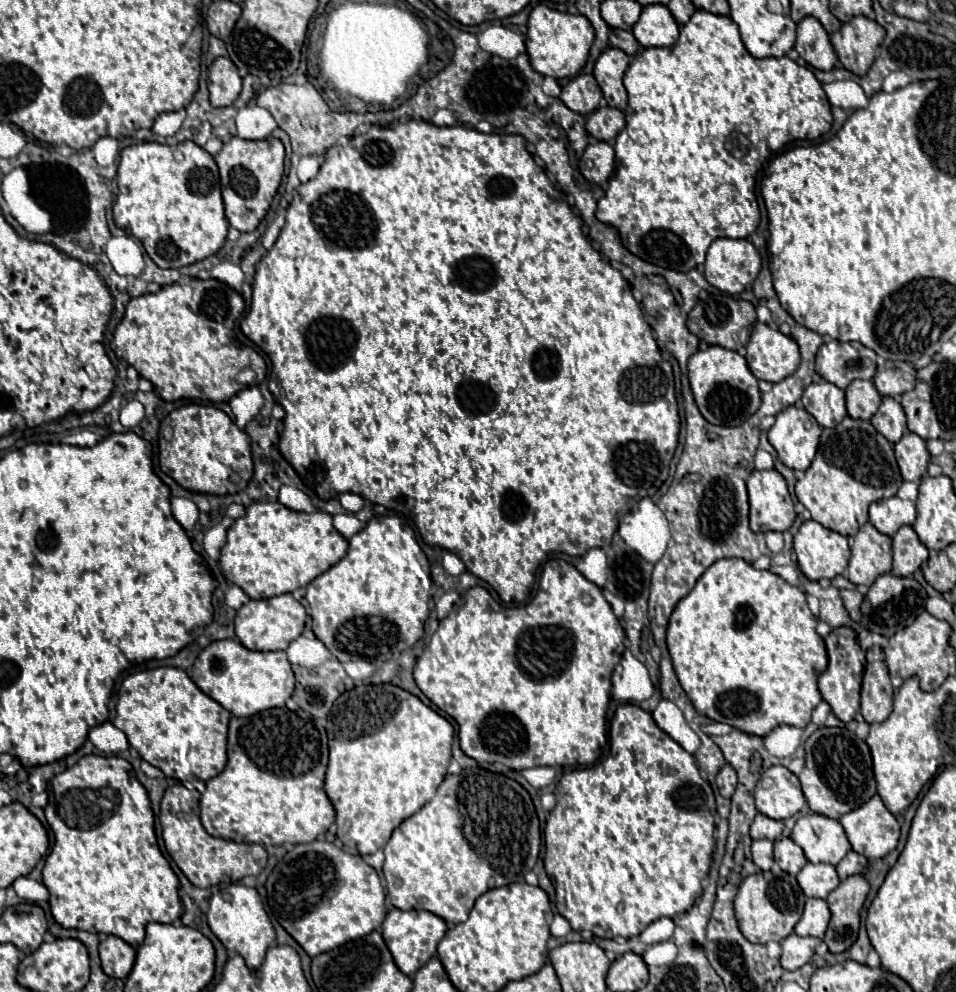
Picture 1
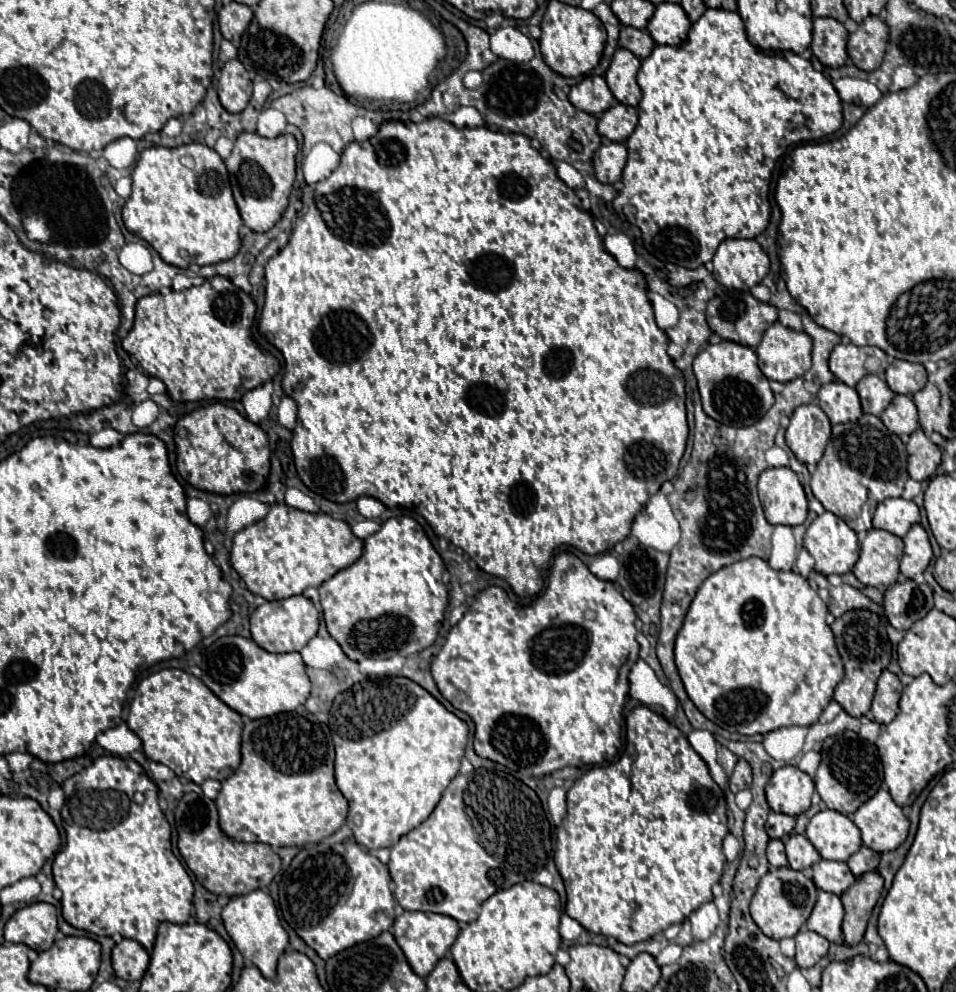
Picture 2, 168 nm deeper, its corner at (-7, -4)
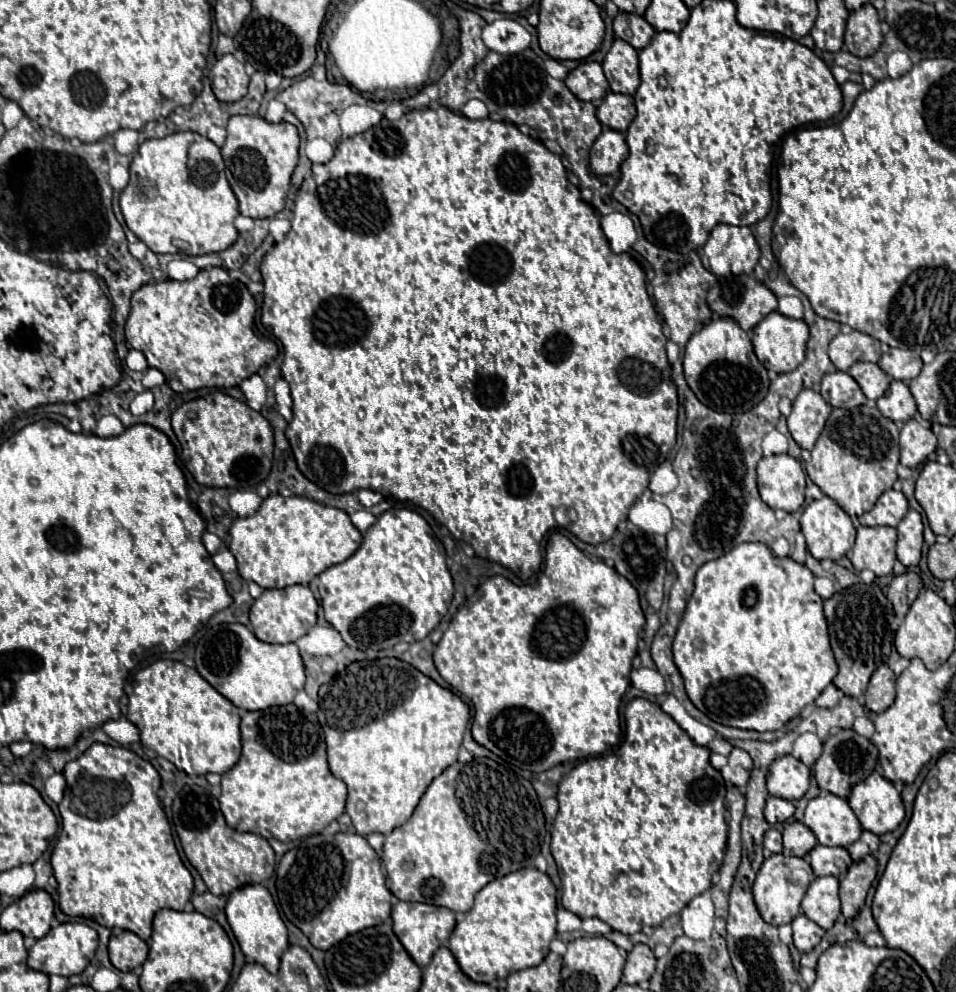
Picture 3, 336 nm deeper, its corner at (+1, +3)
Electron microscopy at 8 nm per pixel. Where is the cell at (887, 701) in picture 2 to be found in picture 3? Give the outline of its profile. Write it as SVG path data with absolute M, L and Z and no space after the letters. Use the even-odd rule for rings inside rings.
M882 663L870 677L870 683L868 683L868 689L864 695L866 709L870 709L872 713L886 711L894 703L894 697L896 697L894 681L896 681L896 675L892 673L892 669L886 663Z

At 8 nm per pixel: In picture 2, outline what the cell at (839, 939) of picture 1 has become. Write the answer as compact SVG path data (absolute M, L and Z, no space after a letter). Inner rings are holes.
M866 872L856 878L856 882L842 894L844 916L844 936L846 944L854 946L862 940L872 908L876 906L882 892L882 876L878 872Z

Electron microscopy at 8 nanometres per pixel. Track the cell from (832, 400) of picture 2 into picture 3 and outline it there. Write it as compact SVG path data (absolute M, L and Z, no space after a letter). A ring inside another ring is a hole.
M844 371L826 373L820 383L820 395L832 407L854 409L854 407L860 407L866 403L866 397L860 391L858 383Z

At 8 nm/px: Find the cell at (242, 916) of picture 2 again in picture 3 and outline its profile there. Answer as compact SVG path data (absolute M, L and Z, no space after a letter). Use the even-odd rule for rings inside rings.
M246 885L246 887L234 889L226 901L226 919L242 953L250 961L266 967L268 973L276 973L280 965L280 955L288 947L288 931L284 921L278 915L278 909L274 905L270 891L264 885Z

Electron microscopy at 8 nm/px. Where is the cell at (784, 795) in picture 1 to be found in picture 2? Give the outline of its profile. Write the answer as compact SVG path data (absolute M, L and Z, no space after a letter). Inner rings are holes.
M782 766L766 784L766 798L774 812L798 816L810 808L814 794L812 778L796 766Z

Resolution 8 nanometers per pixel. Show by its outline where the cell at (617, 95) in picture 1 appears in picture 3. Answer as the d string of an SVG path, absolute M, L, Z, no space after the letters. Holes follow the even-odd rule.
M616 39L606 53L602 67L614 93L634 95L638 87L638 51L630 43Z

